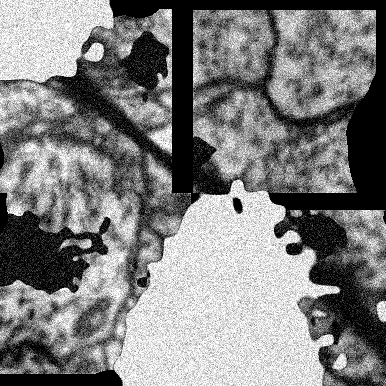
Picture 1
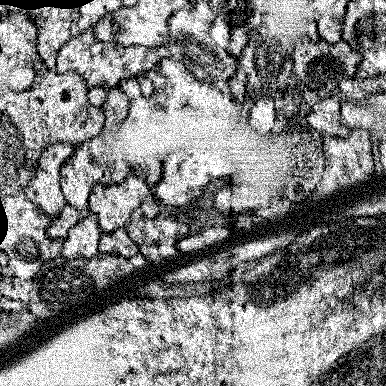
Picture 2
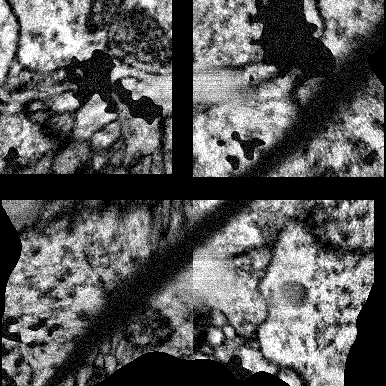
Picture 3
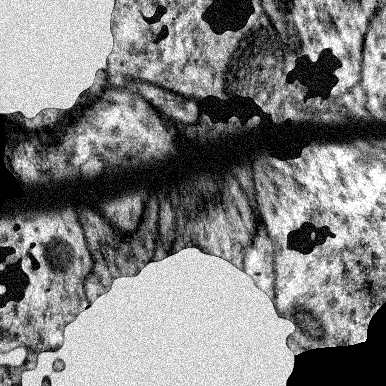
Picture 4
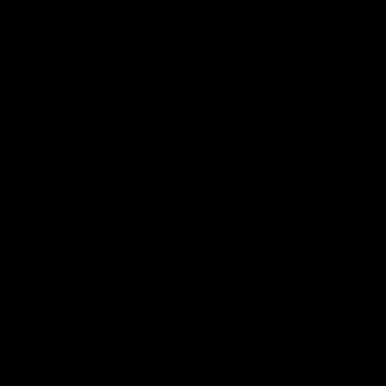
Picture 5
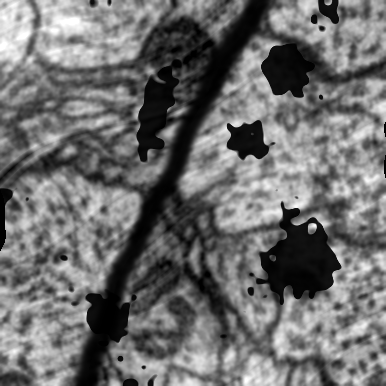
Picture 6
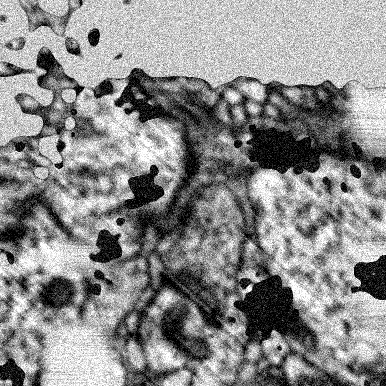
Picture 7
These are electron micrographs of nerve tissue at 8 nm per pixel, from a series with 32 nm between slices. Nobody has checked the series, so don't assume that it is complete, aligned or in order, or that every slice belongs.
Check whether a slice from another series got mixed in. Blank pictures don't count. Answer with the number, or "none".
2

